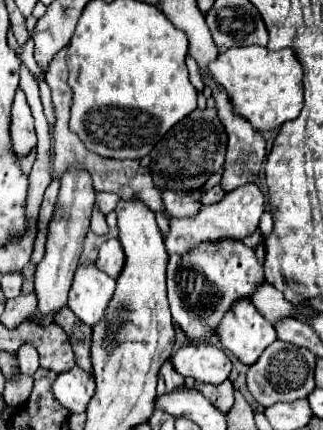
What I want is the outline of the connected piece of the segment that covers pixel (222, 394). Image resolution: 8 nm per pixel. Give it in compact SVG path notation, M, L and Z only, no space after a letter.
M187 378L187 380L185 380L185 386L199 390L199 392L201 392L205 398L209 398L223 414L227 414L229 408L233 406L233 384L231 384L229 380L213 386L213 384L199 384L199 382L195 382L193 378Z

